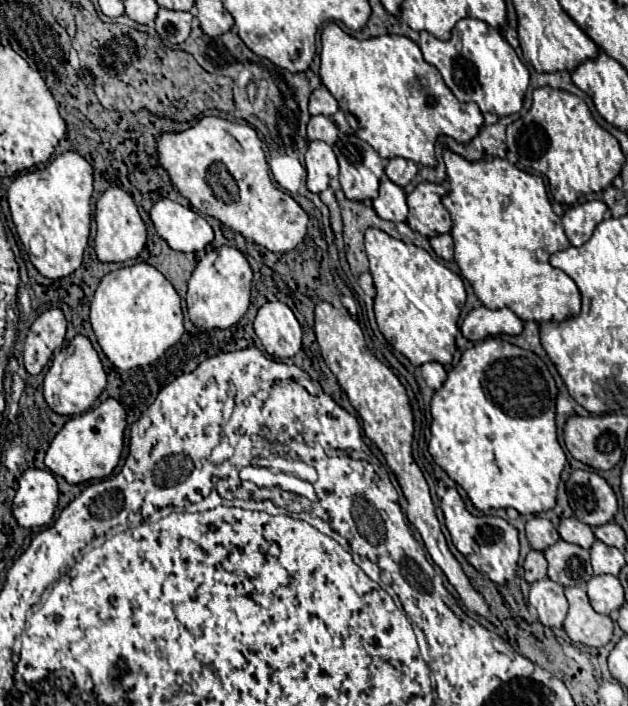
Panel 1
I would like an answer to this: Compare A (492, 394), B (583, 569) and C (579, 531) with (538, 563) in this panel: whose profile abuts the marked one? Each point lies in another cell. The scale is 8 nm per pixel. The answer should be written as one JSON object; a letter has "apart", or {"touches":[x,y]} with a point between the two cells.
{"A":"apart","B":{"touches":[546,562]},"C":"apart"}

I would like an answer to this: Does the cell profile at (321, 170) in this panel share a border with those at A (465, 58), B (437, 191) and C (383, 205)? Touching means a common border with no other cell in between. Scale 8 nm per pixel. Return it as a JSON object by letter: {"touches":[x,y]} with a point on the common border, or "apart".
{"A":"apart","B":"apart","C":"apart"}

